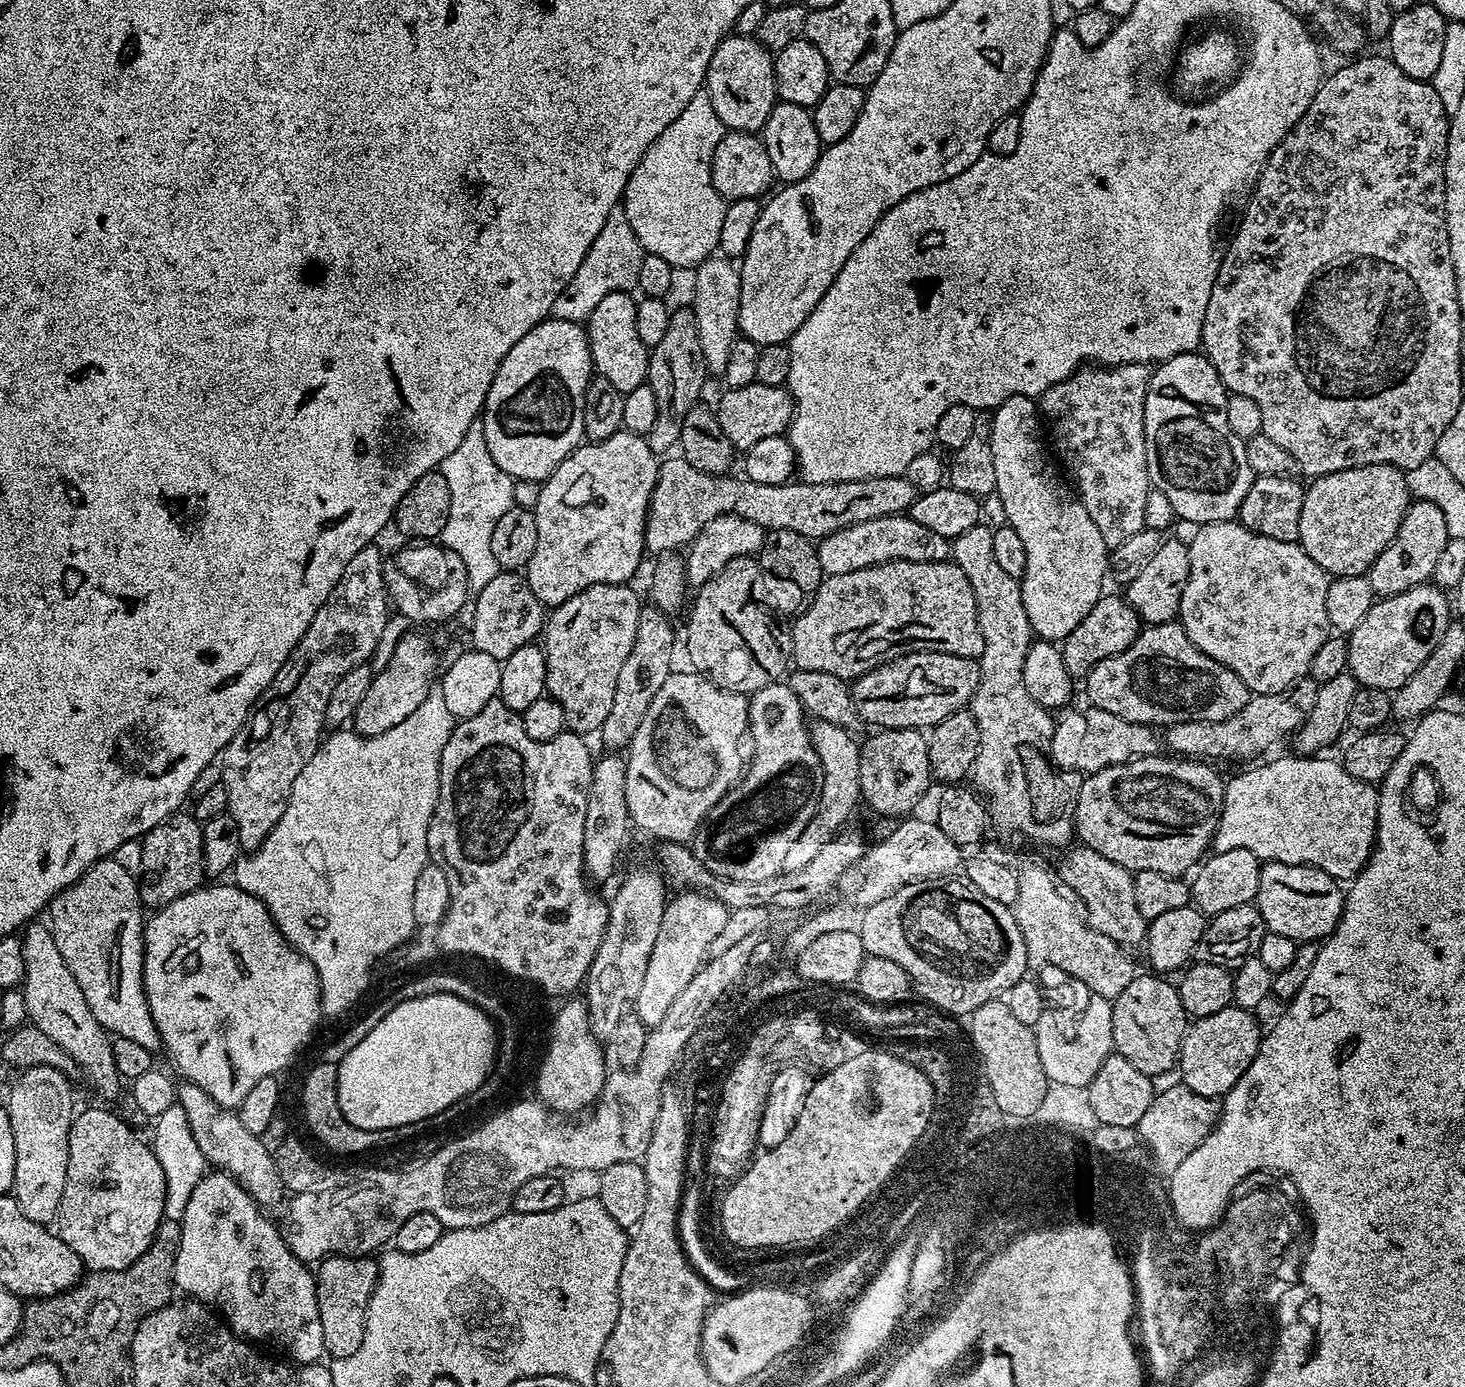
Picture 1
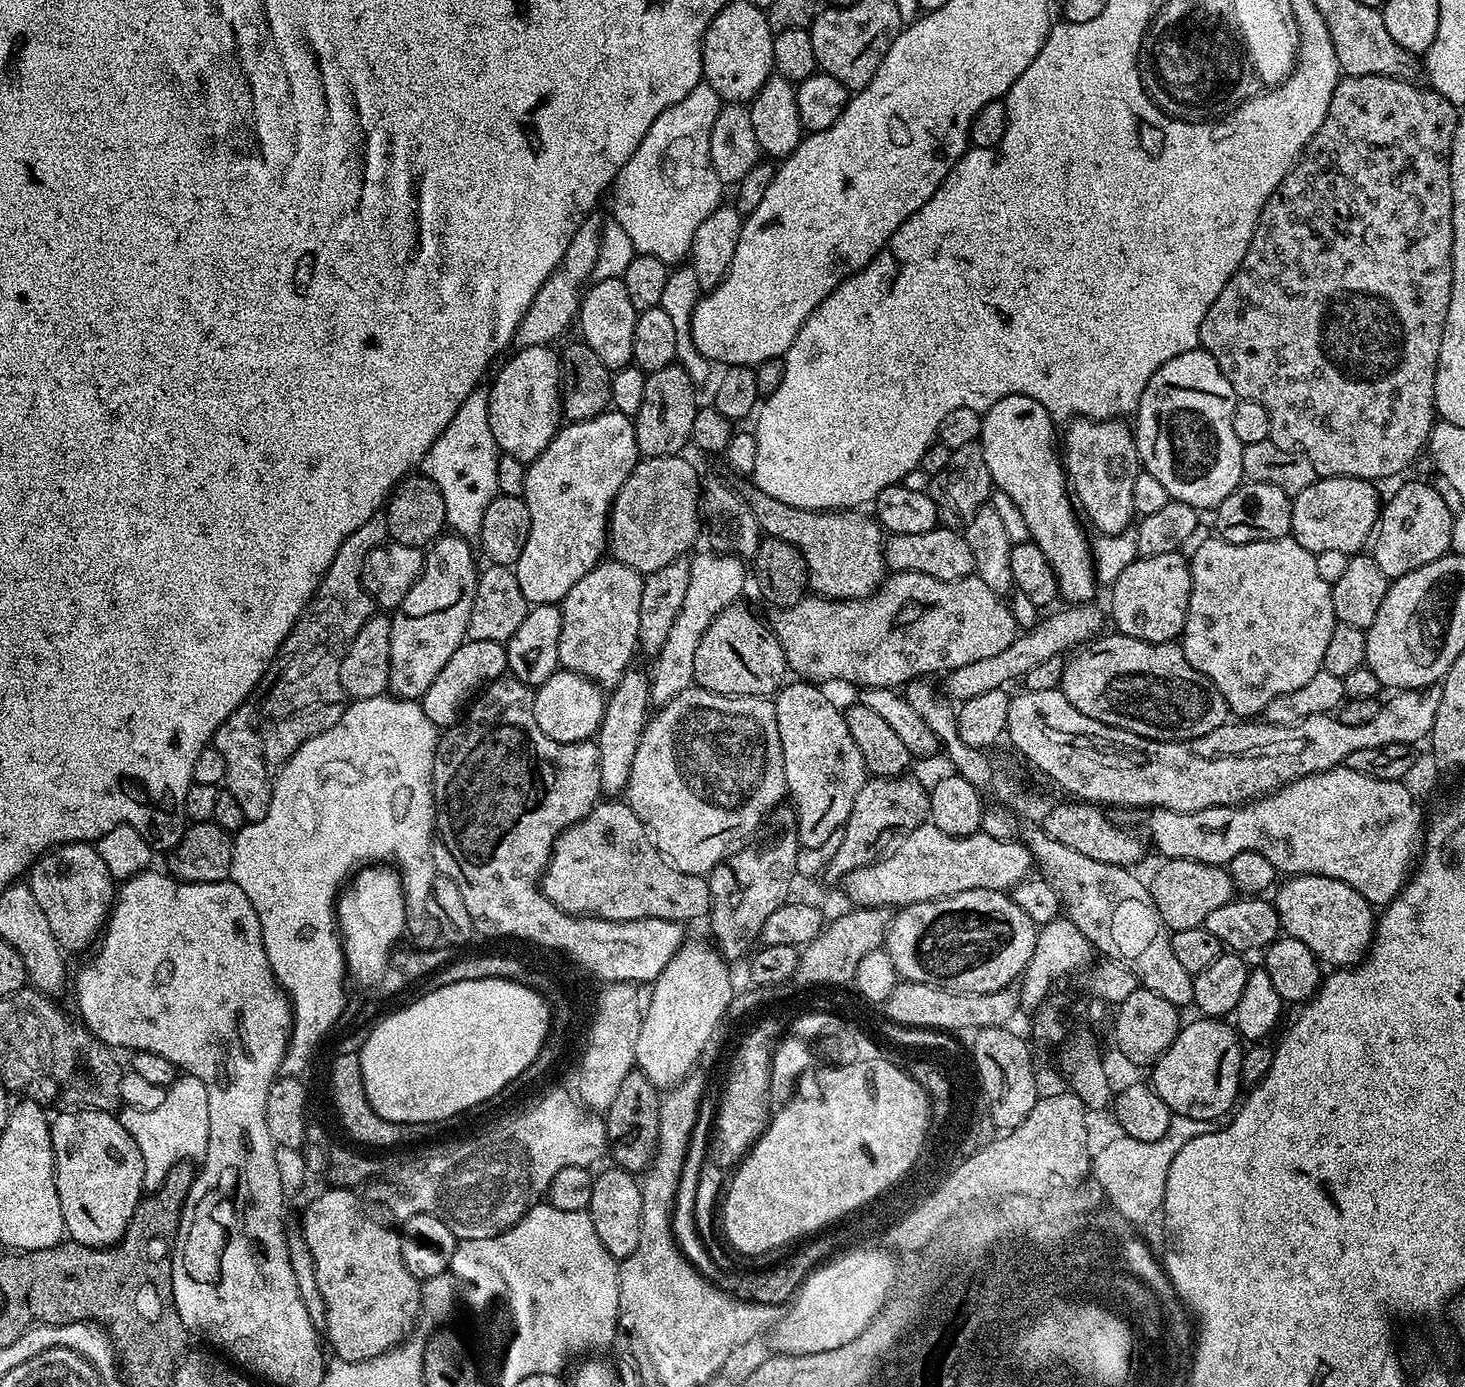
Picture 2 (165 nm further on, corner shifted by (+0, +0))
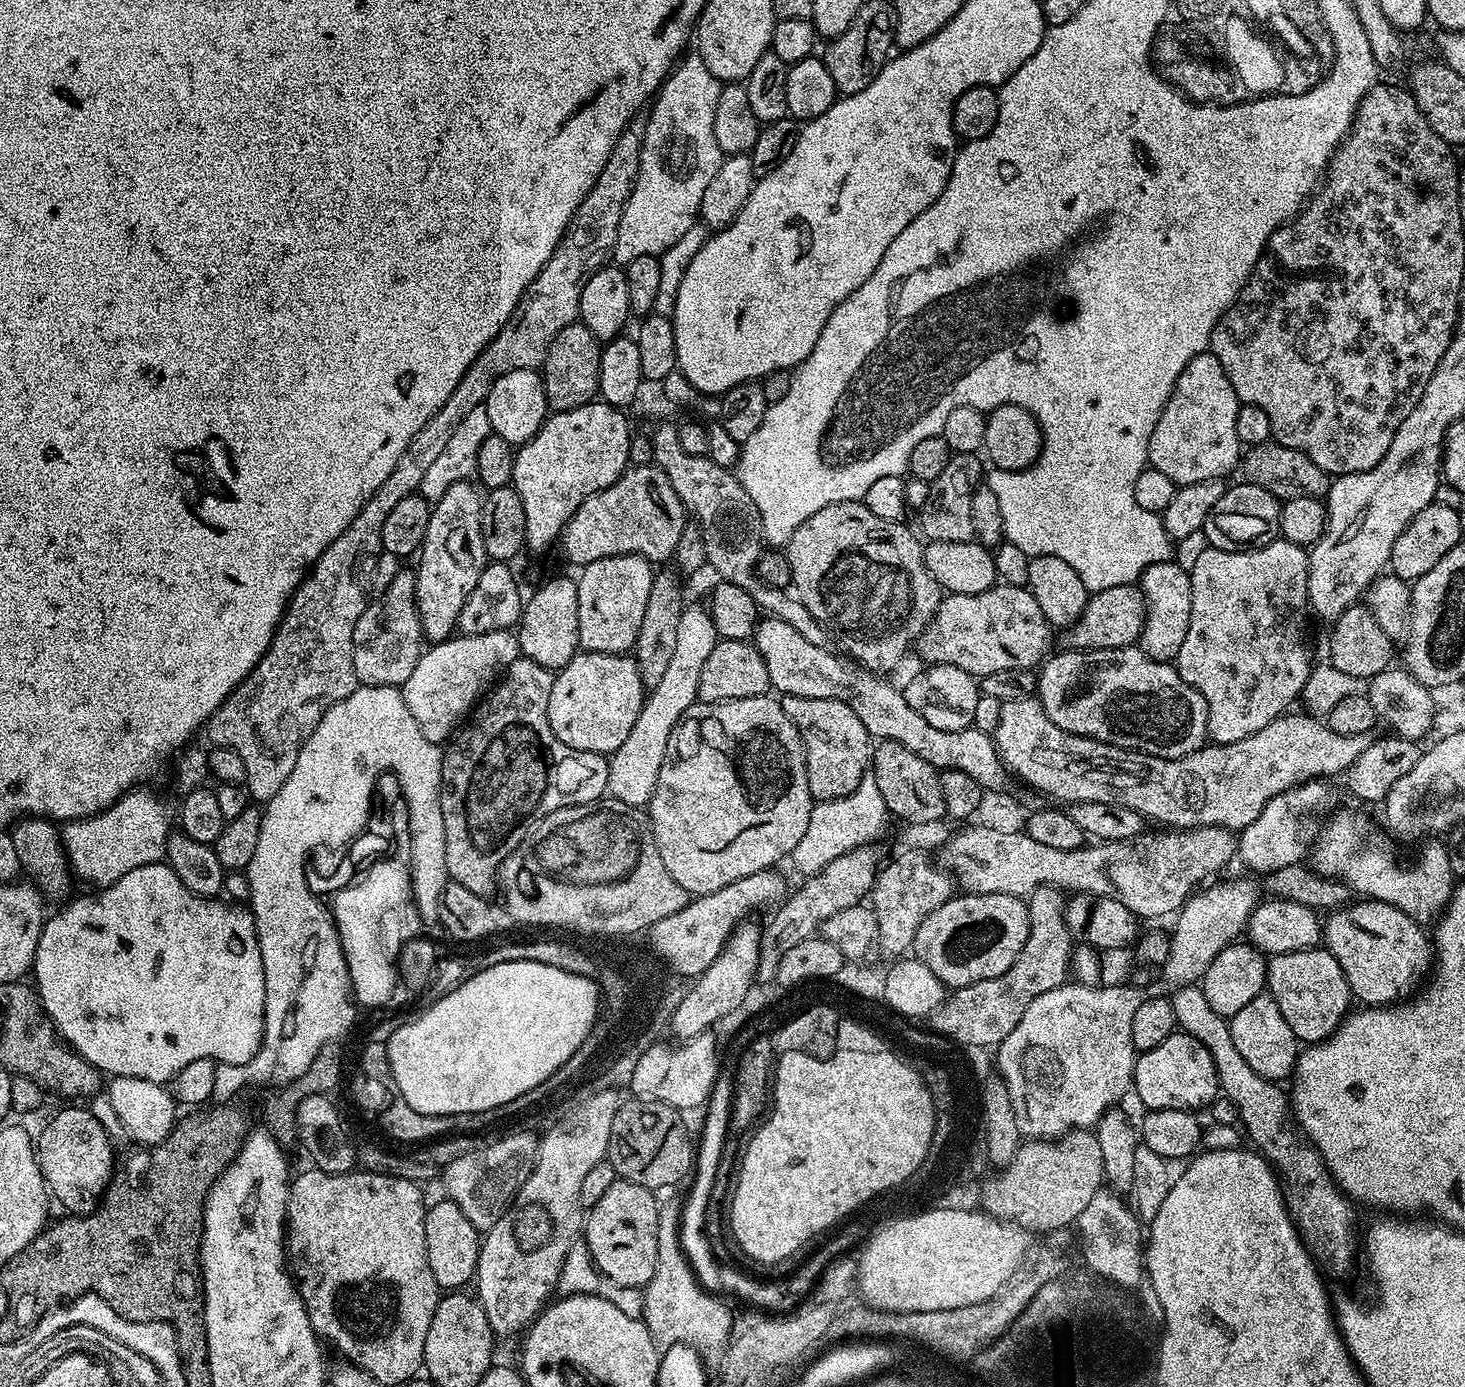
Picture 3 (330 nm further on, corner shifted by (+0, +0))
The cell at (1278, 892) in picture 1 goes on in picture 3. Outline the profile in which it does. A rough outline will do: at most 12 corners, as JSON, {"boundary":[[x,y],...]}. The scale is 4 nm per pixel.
{"boundary":[[1360,898],[1322,944],[1361,1005],[1413,995],[1434,948],[1402,910]]}

